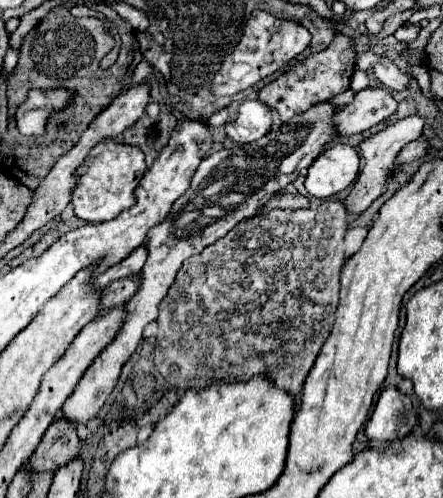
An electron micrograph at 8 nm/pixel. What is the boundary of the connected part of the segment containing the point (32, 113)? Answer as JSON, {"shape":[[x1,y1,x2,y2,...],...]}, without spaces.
{"shape":[[38,89,28,93,28,99,18,107,16,111,16,123,22,135,42,135,46,119,52,111,66,107,70,101,70,93,60,91,48,91,42,93]]}

